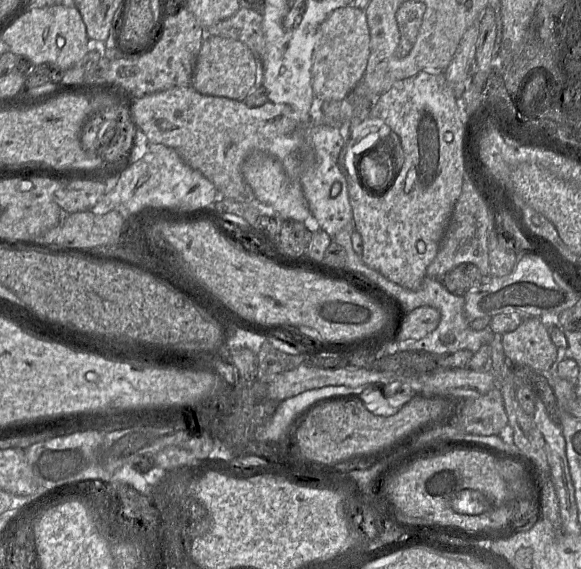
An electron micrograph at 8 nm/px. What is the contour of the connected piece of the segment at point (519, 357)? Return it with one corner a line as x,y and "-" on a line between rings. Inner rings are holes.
538,317
525,319
515,330
502,334
504,354
514,364
549,372
554,363
565,358
552,341
548,326

